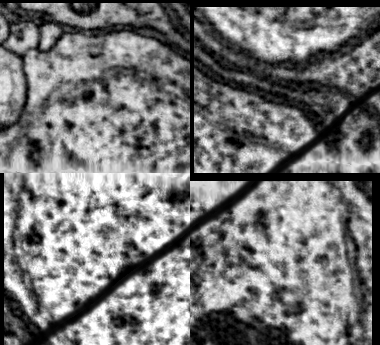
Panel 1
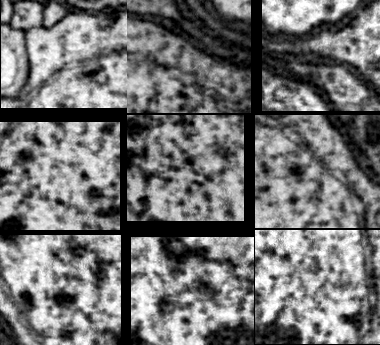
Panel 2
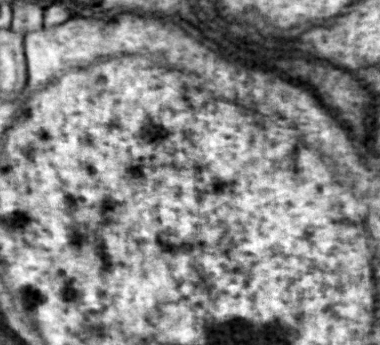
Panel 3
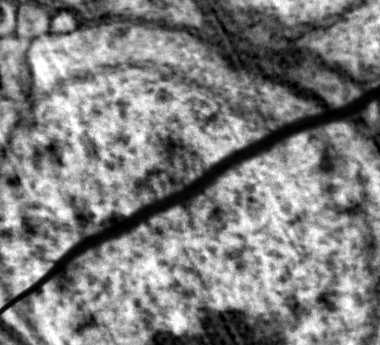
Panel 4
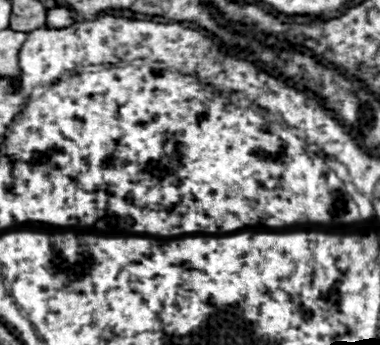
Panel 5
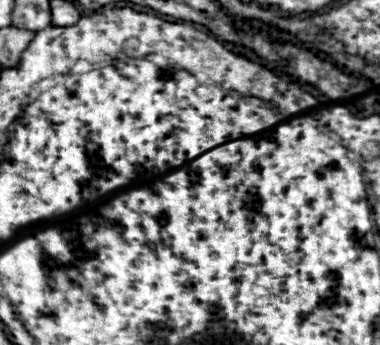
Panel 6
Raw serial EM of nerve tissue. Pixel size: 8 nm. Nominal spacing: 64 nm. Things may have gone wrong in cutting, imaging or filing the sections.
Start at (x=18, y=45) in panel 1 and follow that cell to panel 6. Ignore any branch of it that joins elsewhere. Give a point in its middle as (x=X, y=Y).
(x=32, y=11)

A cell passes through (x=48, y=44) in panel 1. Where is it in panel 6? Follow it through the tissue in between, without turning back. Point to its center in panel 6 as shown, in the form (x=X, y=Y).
(x=63, y=14)

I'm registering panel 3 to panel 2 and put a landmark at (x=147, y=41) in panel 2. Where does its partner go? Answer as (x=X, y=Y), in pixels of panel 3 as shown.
(x=150, y=43)

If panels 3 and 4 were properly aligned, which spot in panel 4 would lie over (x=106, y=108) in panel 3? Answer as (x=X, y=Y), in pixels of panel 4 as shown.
(x=112, y=119)

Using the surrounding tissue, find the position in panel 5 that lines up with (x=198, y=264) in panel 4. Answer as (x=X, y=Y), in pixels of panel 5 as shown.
(x=206, y=265)

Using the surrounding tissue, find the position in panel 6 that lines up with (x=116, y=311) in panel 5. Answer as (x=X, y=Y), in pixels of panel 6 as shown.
(x=114, y=318)

